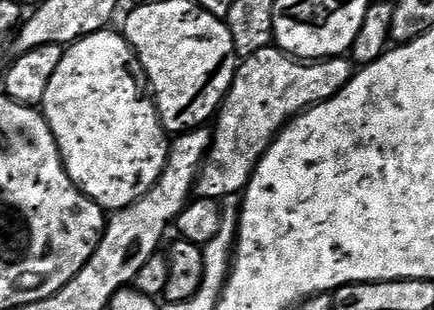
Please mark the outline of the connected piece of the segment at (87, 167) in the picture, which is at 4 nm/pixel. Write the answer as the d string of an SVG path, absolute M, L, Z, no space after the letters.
M111 30L87 35L64 50L61 65L57 65L57 73L53 73L41 104L69 177L107 213L125 209L145 197L145 193L157 185L171 151L169 132L161 125L155 100L144 83L143 69L122 34Z

